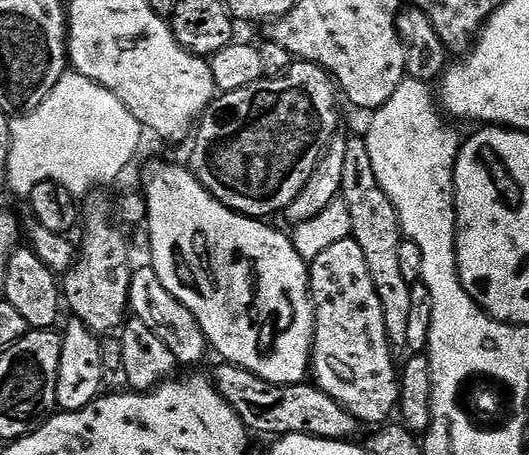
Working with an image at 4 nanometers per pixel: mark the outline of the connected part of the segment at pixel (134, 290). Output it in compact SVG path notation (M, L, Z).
M150 267L136 268L132 272L129 287L129 309L136 320L145 323L161 339L165 347L172 352L178 366L195 365L204 357L205 351L207 352L209 346L192 312L185 308L179 300L175 300L169 295L169 291L165 290L161 279L157 279L154 269Z

